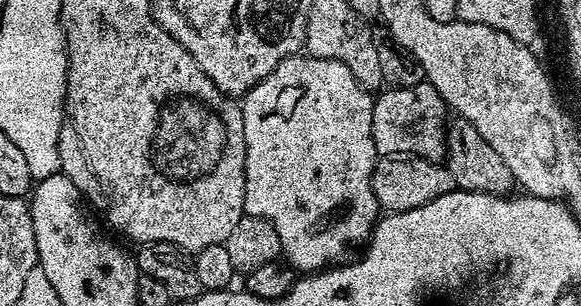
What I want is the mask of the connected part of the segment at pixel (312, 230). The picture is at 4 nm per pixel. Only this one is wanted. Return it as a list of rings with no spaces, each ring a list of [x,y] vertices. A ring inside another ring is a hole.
[[[295,56],[285,58],[280,64],[276,64],[276,68],[272,72],[268,72],[268,76],[264,76],[264,80],[260,80],[245,94],[240,105],[244,116],[244,140],[246,141],[246,155],[244,156],[244,172],[246,173],[244,180],[245,213],[251,218],[268,220],[272,224],[272,228],[276,228],[276,236],[280,236],[285,261],[295,271],[317,272],[332,266],[334,263],[345,263],[353,255],[350,253],[369,239],[375,221],[380,214],[380,207],[370,183],[375,161],[379,157],[372,140],[374,98],[371,91],[365,90],[356,80],[356,76],[352,76],[352,72],[348,72],[348,68],[344,68],[344,64],[340,64],[338,60]]]

